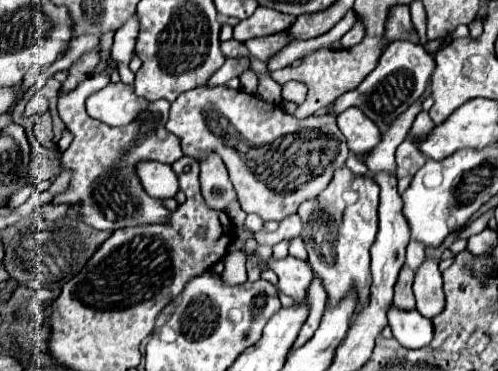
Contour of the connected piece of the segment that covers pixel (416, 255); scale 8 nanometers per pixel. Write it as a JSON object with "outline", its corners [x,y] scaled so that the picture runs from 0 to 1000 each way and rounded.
{"outline":[[[827,652],[819,658],[819,674],[815,674],[815,712],[835,733],[843,722],[843,712],[851,706],[855,685],[851,685],[851,663],[843,663],[843,652]]]}

